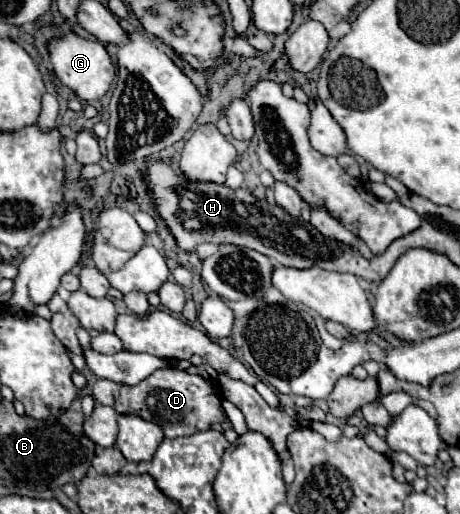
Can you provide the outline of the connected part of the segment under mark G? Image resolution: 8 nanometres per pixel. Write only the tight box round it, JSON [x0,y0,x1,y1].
[47,32,115,102]

